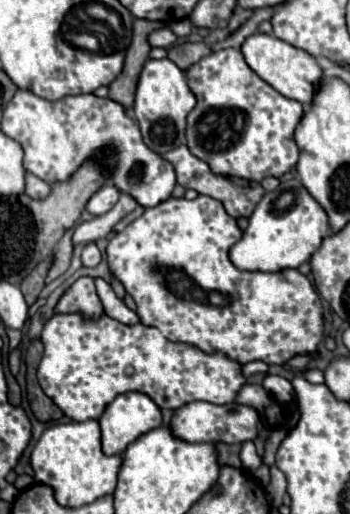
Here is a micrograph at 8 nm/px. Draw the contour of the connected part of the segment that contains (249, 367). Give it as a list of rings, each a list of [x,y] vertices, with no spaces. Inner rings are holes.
[[[253,361],[242,366],[242,372],[245,377],[256,373],[268,373],[269,366],[263,361]]]

